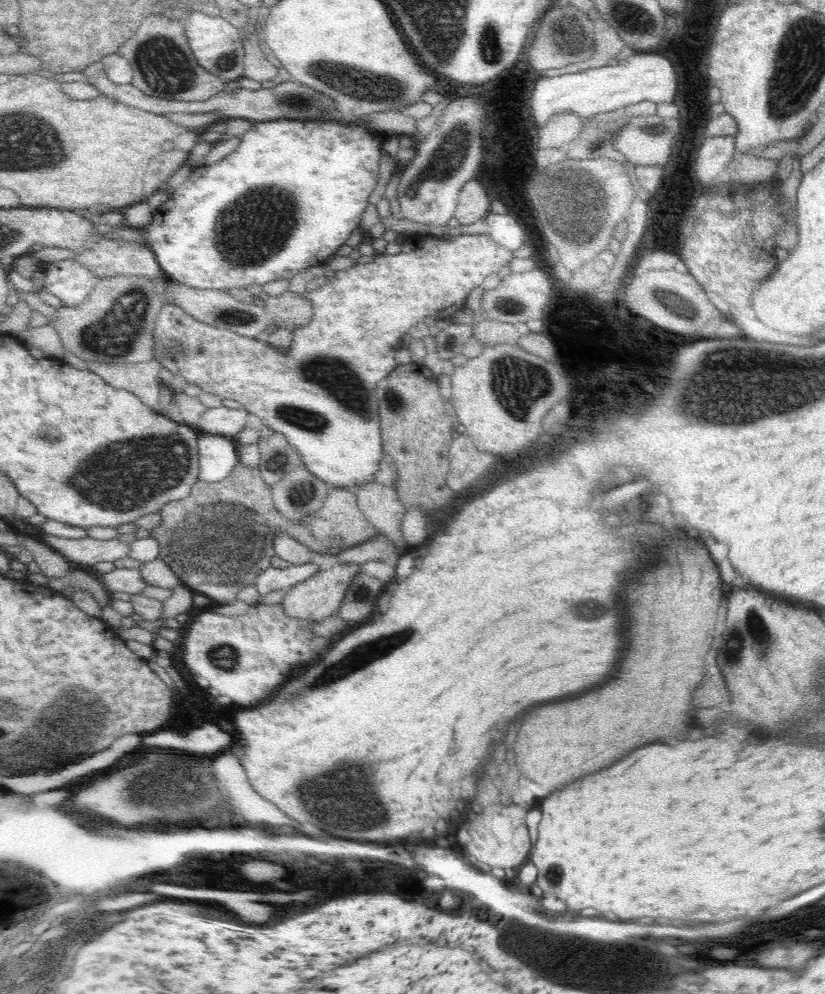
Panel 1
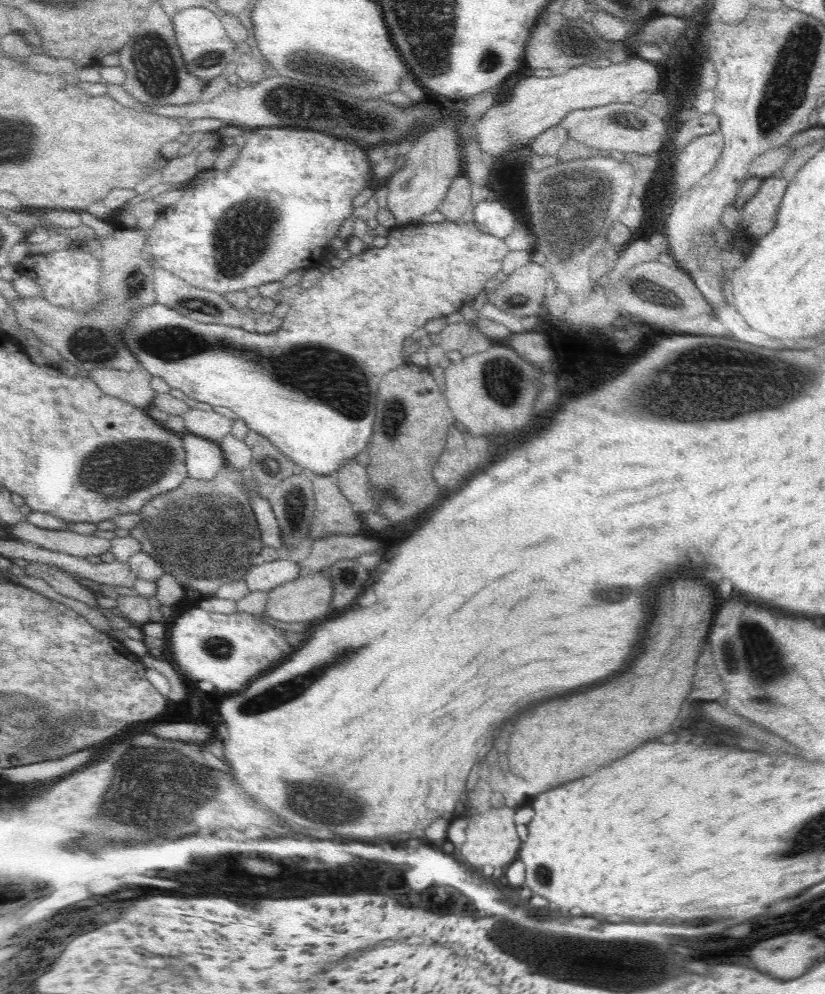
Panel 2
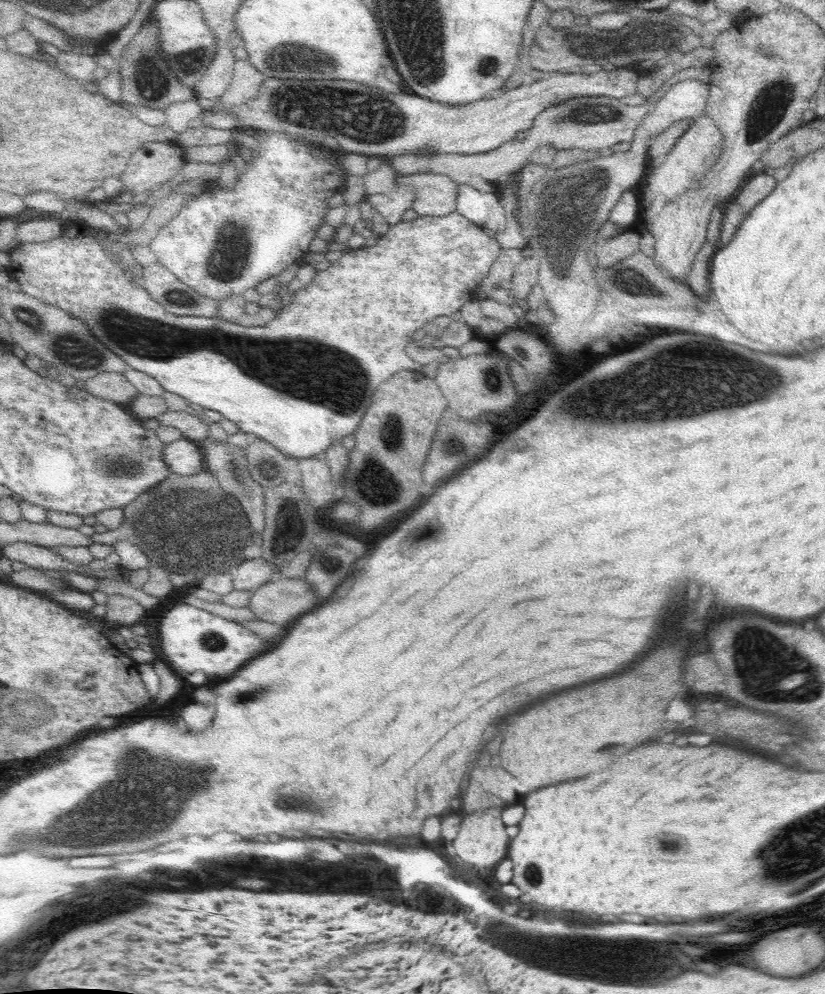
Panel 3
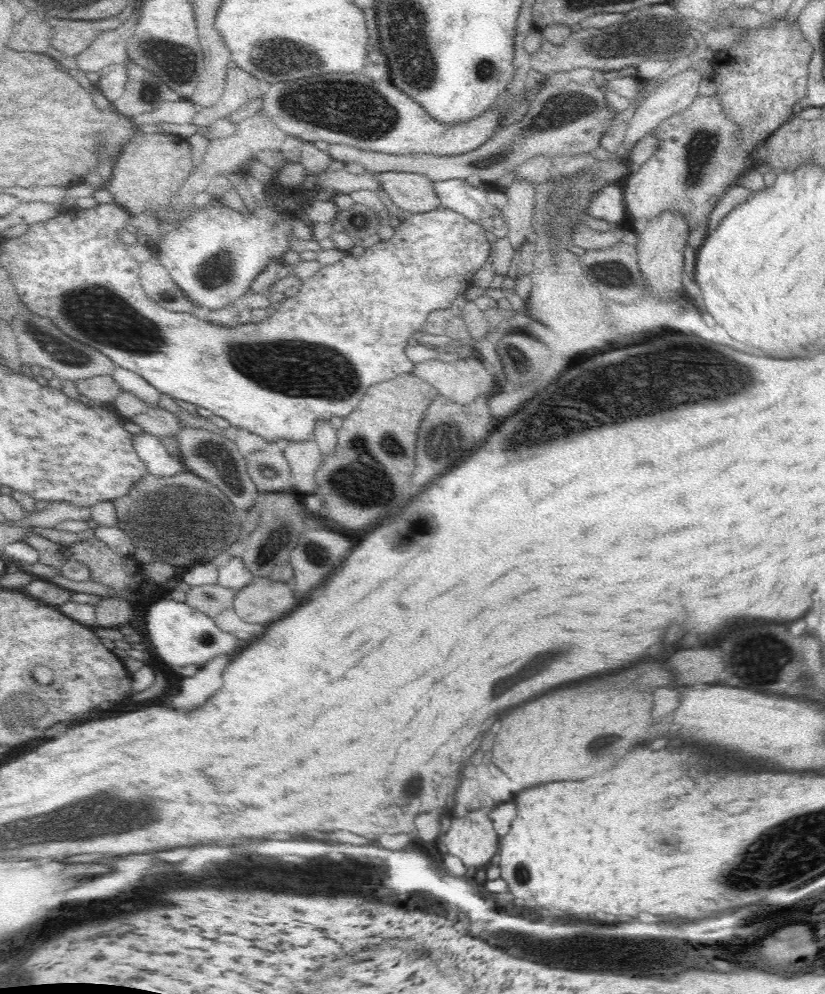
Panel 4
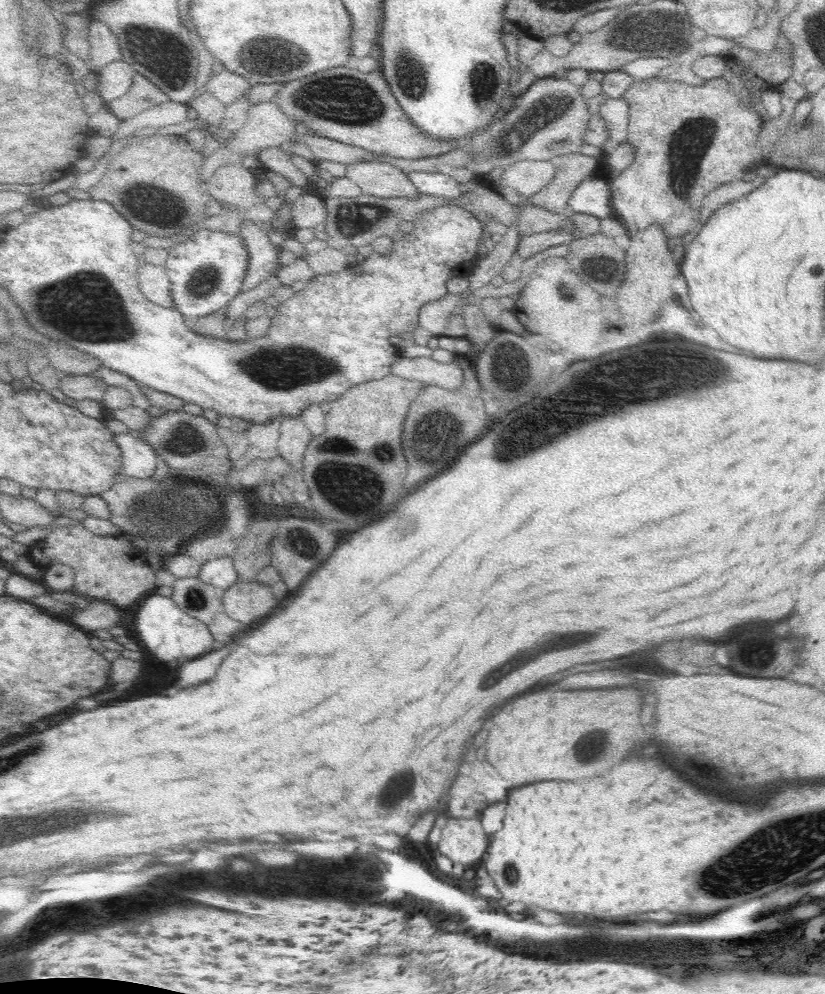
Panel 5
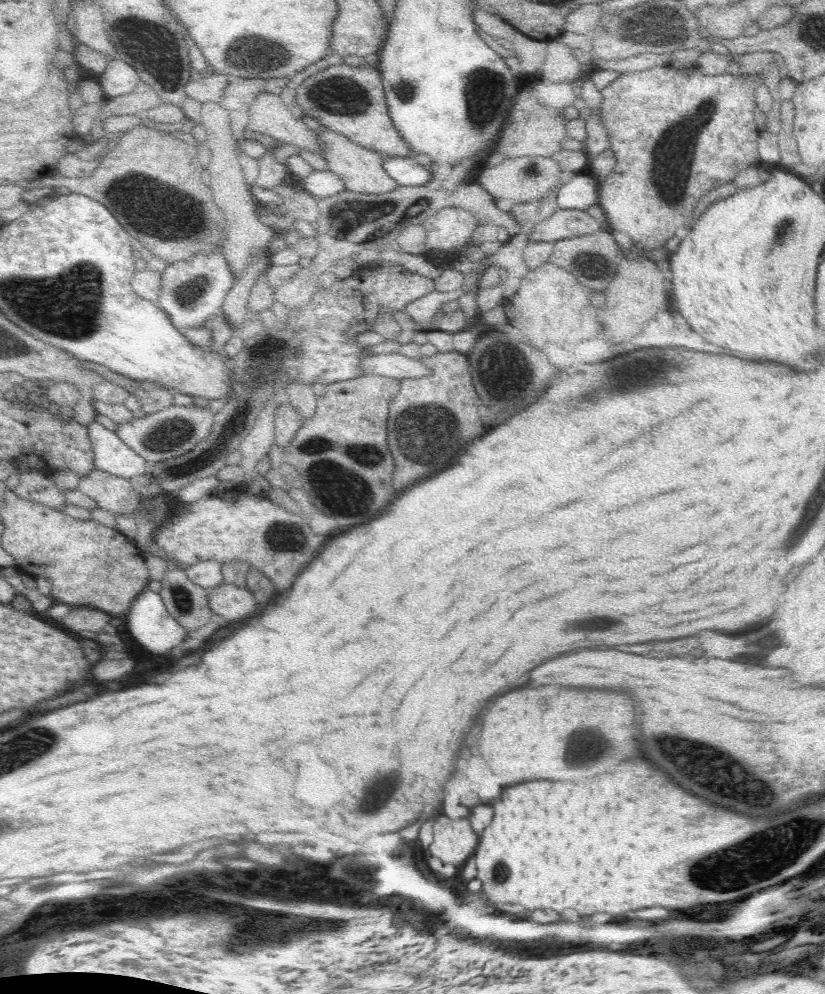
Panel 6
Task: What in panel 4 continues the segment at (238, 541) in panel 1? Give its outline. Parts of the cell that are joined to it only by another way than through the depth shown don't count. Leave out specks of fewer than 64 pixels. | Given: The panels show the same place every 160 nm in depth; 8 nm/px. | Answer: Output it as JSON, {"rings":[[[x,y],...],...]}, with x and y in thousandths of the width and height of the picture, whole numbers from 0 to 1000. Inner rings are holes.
{"rings":[[[228,473],[199,481],[176,478],[158,490],[150,500],[133,503],[141,512],[142,531],[155,538],[164,549],[182,553],[189,562],[224,571],[251,564],[262,569],[273,568],[279,561],[273,554],[296,539],[291,526],[298,523],[298,513],[288,513],[262,489]]]}

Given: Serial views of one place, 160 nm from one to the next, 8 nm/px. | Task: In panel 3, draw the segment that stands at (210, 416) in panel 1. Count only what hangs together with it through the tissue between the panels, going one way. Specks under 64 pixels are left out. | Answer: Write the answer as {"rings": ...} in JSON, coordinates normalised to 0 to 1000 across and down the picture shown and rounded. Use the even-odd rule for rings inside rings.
{"rings":[[[201,413],[187,419],[193,429],[206,429],[216,432],[224,442],[234,445],[252,441],[252,428],[227,413]]]}

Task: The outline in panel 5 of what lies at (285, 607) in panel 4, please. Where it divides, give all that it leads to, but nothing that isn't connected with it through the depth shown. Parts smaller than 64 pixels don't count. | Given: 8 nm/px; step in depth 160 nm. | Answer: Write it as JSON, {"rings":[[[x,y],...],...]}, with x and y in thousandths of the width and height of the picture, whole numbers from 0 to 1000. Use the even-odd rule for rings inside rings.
{"rings":[[[288,584],[270,594],[270,616],[288,626],[305,626],[322,620],[337,608],[325,589],[310,584]]]}

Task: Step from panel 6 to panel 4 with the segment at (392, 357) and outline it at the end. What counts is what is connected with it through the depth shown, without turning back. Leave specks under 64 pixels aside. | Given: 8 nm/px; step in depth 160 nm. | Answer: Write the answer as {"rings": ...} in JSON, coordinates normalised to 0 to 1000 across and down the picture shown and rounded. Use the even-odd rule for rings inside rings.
{"rings":[[[581,359],[558,360],[550,364],[537,364],[535,362],[516,362],[507,364],[499,372],[502,378],[521,385],[533,397],[554,404],[555,406],[567,406],[572,404],[579,396],[594,398],[601,395],[601,385],[599,385],[599,375],[596,371],[588,366]]]}

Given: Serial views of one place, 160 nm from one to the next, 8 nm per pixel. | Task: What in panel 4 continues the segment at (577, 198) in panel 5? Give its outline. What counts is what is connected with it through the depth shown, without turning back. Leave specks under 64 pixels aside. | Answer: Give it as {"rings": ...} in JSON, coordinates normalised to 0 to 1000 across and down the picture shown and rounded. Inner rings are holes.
{"rings":[[[735,185],[727,191],[720,191],[720,195],[715,195],[715,205],[708,213],[735,223],[754,224],[759,217],[759,208],[750,185]]]}

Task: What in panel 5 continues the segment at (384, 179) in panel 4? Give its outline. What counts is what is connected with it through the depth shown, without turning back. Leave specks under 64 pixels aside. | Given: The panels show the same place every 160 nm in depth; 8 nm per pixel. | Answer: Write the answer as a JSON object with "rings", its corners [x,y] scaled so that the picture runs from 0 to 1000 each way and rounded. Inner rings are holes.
{"rings":[[[459,159],[419,165],[417,177],[434,186],[439,195],[461,199],[478,199],[478,197],[499,199],[509,194],[488,171],[463,163]]]}

